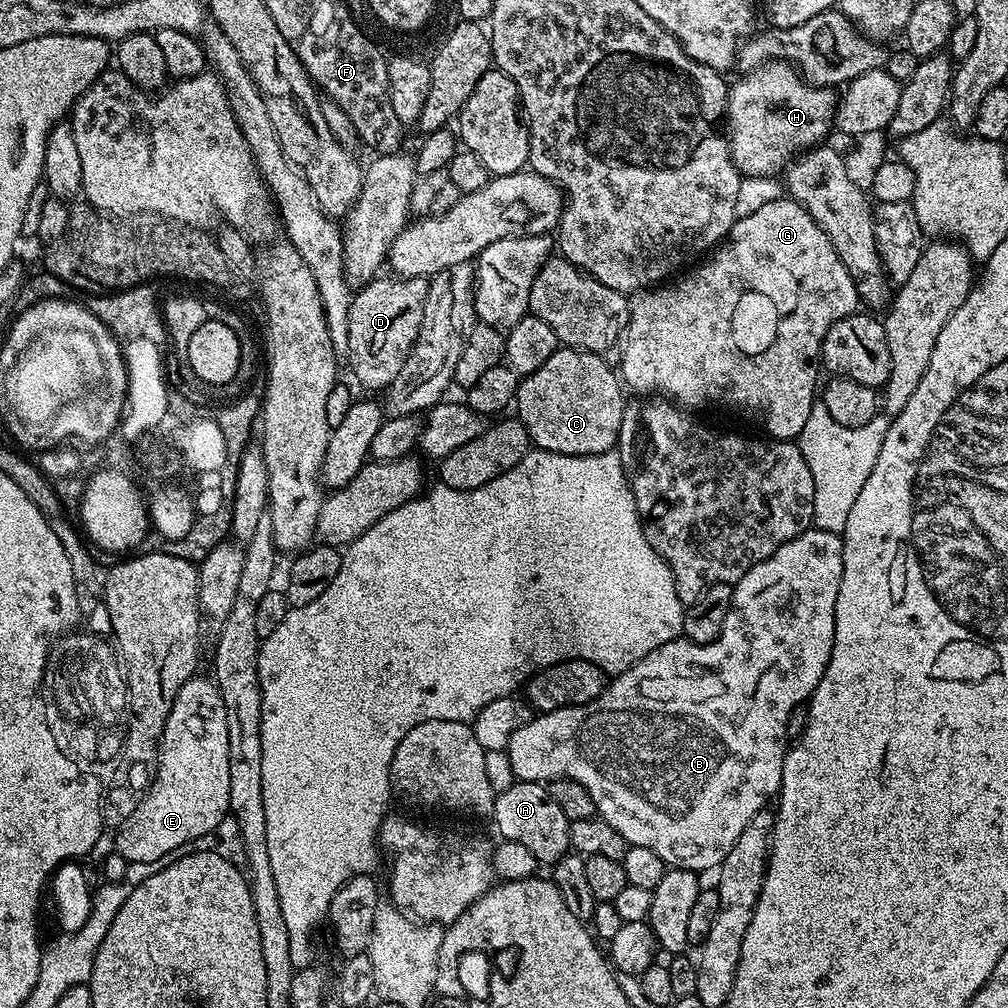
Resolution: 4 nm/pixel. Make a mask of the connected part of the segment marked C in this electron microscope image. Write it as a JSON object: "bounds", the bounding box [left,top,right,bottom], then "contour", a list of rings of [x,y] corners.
{"bounds":[514,346,625,456],"contour":[[[560,346],[534,374],[517,383],[514,412],[539,451],[593,456],[613,451],[619,445],[625,389],[613,365],[611,368],[604,360],[607,359],[598,352]]]}

